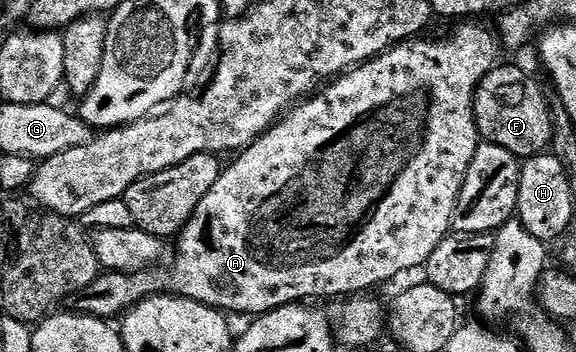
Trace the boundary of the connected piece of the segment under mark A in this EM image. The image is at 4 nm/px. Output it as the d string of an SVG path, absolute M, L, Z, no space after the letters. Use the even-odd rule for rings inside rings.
M460 22L456 26L460 27L452 35L445 36L443 43L423 39L427 37L415 37L410 41L404 41L384 51L382 55L376 55L366 63L350 68L334 81L328 82L318 93L300 102L290 114L268 127L251 146L244 147L238 152L232 158L235 160L231 164L228 162L224 166L222 173L217 177L217 185L213 185L213 189L209 189L209 193L201 197L201 205L197 205L193 217L179 232L177 236L179 244L175 247L175 260L172 261L171 268L167 268L167 265L156 265L148 267L145 271L134 271L131 275L126 275L123 271L100 273L97 281L89 285L89 289L85 289L80 295L71 296L70 310L81 315L94 315L96 319L111 321L114 320L114 315L122 316L138 305L142 299L170 293L181 299L192 299L203 303L224 313L236 311L239 315L247 315L246 317L258 317L290 303L327 299L330 295L354 297L360 293L370 292L372 290L370 287L379 287L382 283L387 283L390 279L413 270L414 267L422 268L429 253L433 253L433 249L441 245L446 235L452 234L455 206L459 200L461 185L465 181L465 173L469 173L473 153L477 153L481 142L475 124L475 90L484 77L497 66L498 59L495 58L498 57L499 51L501 52L501 43L494 30L486 31L479 23L482 22Z

